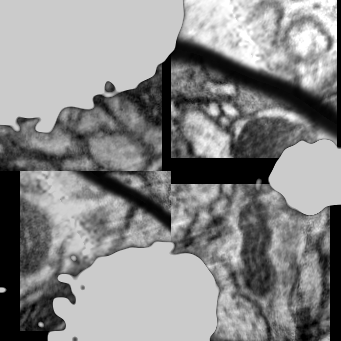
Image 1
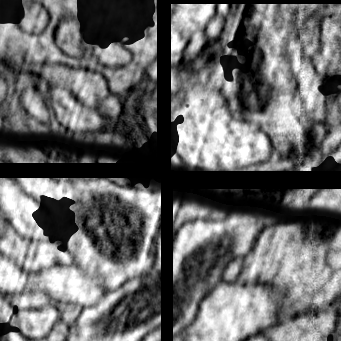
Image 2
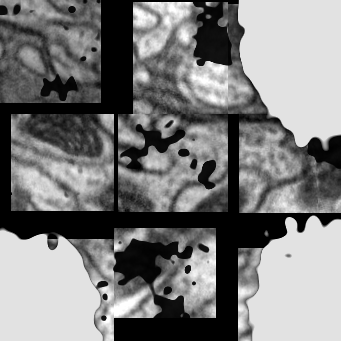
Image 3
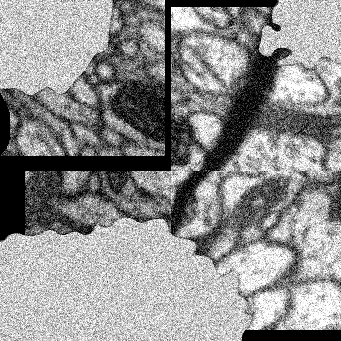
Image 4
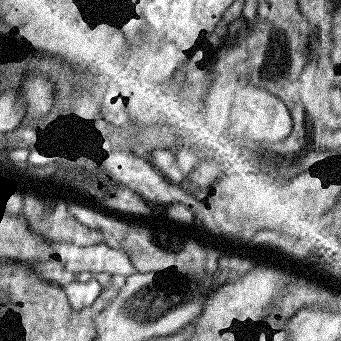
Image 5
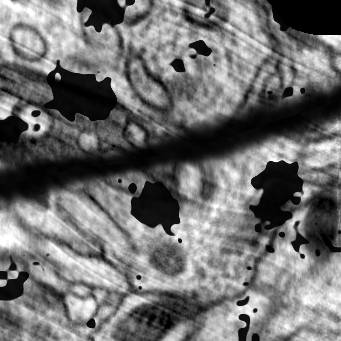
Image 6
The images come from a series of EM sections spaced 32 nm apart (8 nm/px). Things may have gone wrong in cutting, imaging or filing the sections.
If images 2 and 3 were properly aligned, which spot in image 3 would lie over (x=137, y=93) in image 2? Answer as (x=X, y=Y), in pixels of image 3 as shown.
(x=164, y=58)

